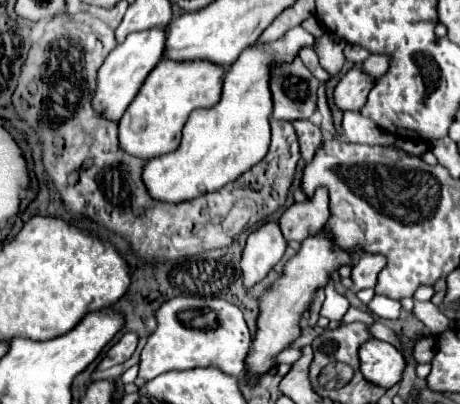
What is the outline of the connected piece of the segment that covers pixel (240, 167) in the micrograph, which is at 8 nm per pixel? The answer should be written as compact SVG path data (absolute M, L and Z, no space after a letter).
M296 26L276 42L254 44L246 48L226 72L220 102L212 108L194 110L184 126L180 146L174 152L148 160L144 166L142 176L152 198L160 198L162 202L192 200L202 194L220 190L256 166L266 156L270 146L270 72L280 62L292 62L302 48L312 44L314 36L302 26Z

